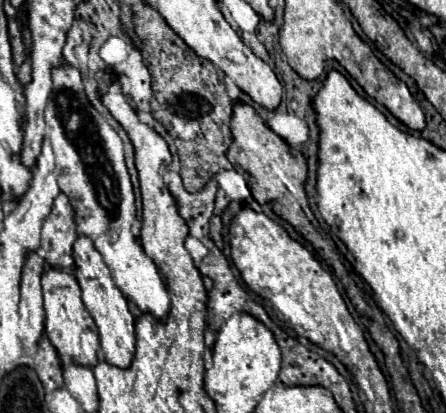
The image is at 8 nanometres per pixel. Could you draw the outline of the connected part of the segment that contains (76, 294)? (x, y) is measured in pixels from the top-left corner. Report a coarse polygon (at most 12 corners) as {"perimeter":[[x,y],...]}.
{"perimeter":[[44,272],[44,330],[60,356],[96,366],[96,324],[76,278]]}

